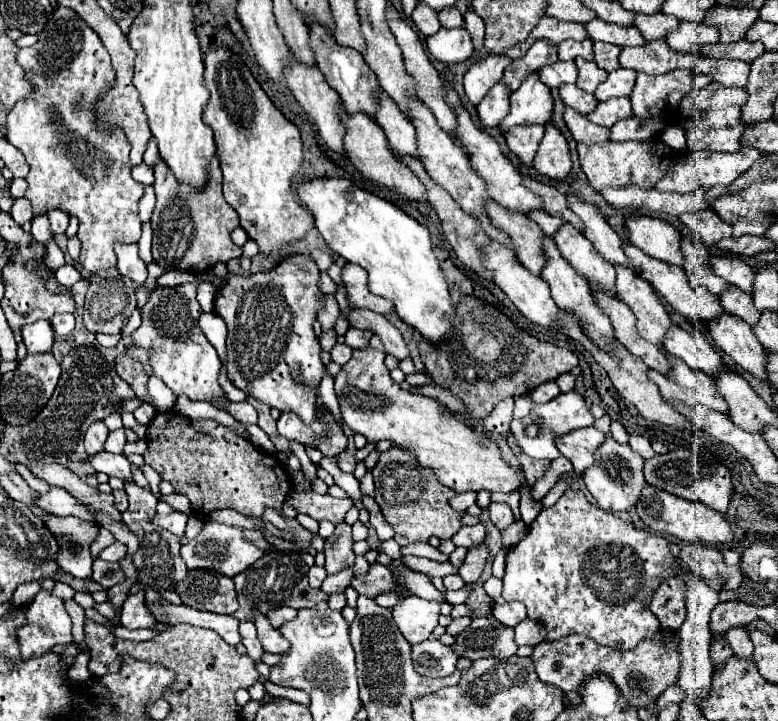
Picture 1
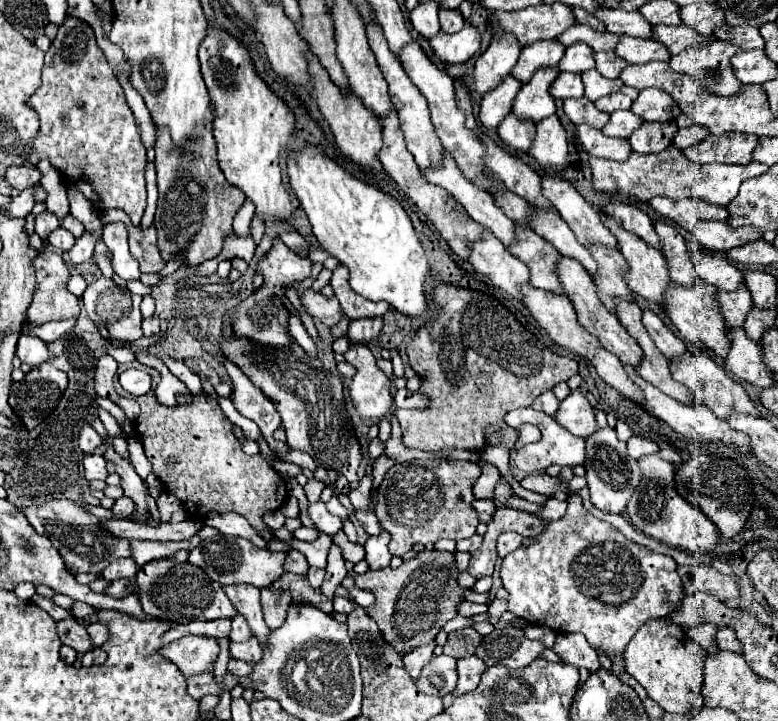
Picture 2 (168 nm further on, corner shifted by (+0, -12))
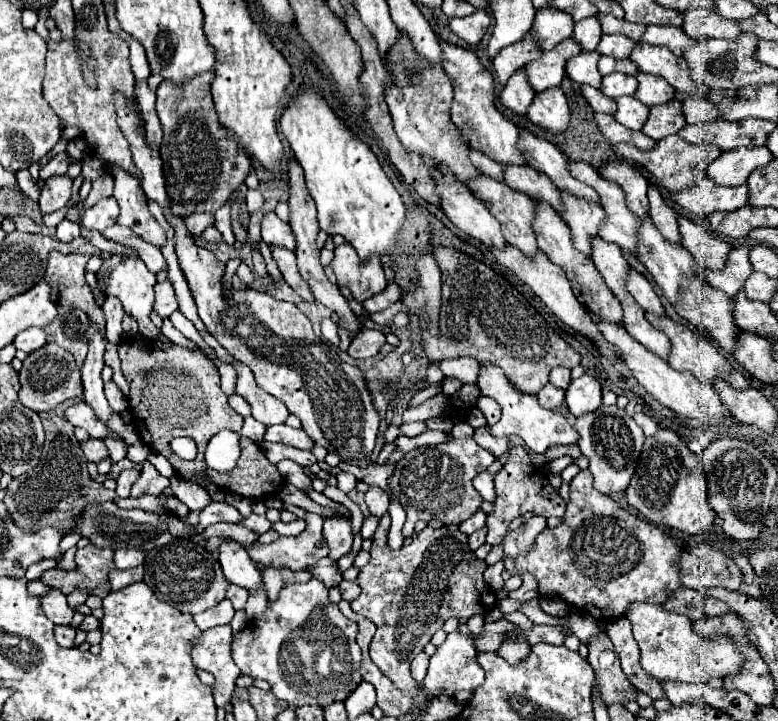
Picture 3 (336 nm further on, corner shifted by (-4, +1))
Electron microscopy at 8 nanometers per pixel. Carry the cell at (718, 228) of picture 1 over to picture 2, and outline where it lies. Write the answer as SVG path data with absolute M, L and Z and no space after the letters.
M701 221L691 232L692 236L709 251L729 251L749 241L761 239L761 231L757 227L729 227L727 223L719 221Z

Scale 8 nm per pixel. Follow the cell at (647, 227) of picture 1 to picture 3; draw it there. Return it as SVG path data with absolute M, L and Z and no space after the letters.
M607 162L599 168L599 172L603 174L603 178L609 178L613 182L617 182L623 192L625 192L625 202L629 206L629 210L633 210L633 214L637 216L647 216L649 208L647 208L647 180L645 176L631 164L625 162Z

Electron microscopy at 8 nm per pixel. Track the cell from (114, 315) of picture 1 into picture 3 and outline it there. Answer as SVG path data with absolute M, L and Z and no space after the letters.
M115 254L113 258L105 260L101 270L111 270L111 276L105 278L107 280L107 296L117 296L121 300L125 312L139 322L139 332L145 338L157 338L159 330L155 328L155 324L149 318L149 314L153 310L153 286L157 282L155 274L147 270L147 266L143 264L143 260L139 256L121 256L121 254Z

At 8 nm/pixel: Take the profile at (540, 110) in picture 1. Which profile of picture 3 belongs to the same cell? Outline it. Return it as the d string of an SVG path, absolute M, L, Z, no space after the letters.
M565 40L557 44L553 50L543 52L541 58L529 62L525 66L529 84L533 86L535 92L543 92L547 88L559 86L563 76L565 76L565 64L569 58L581 54L581 46L575 40Z

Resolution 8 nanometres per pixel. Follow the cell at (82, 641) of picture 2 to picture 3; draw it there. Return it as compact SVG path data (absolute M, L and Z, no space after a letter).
M49 590L45 596L41 596L41 608L53 624L71 624L71 618L75 614L75 610L67 604L65 594L59 590Z

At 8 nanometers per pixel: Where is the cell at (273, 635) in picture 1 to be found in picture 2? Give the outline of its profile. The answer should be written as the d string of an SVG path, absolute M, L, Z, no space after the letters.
M237 585L237 587L225 587L225 593L231 599L237 613L241 613L247 619L247 623L249 623L253 635L259 639L261 647L267 649L267 645L269 645L267 637L269 637L271 629L263 621L261 603L259 603L259 589L253 585Z

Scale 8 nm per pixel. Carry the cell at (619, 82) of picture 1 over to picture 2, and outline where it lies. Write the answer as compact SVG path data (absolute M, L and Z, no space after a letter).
M623 85L617 93L611 93L611 95L597 99L595 105L605 113L611 113L611 111L617 111L617 109L631 109L631 103L637 97L637 93L639 93L637 89Z

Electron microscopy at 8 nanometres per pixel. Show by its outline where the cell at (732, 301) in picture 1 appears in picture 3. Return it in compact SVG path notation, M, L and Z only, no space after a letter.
M747 244L733 248L721 270L705 270L707 282L713 288L723 290L729 296L735 296L739 290L743 290L745 280L753 272L753 268L749 264L749 258L747 258L747 252L749 252Z

